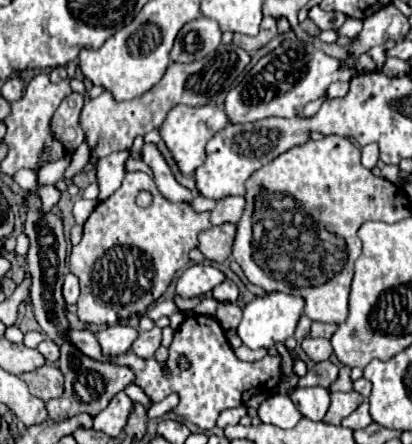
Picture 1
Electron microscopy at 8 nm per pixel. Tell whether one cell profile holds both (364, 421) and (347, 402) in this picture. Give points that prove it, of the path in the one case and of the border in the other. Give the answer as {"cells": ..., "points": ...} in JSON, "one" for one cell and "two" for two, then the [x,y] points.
{"cells":"two","points":[[341,424],[342,419],[344,419],[345,416],[350,415],[350,413],[353,413],[366,399]]}

